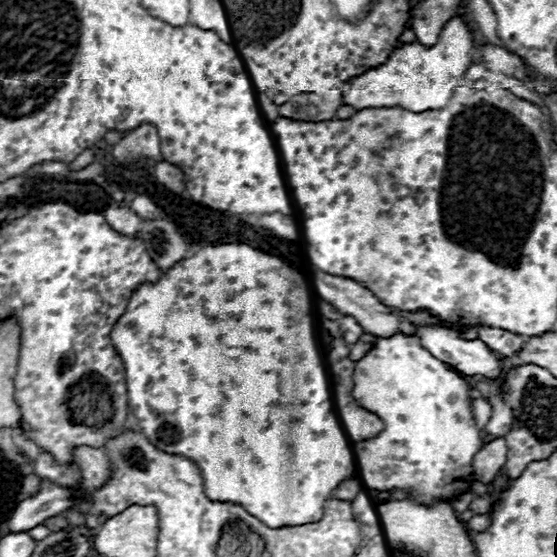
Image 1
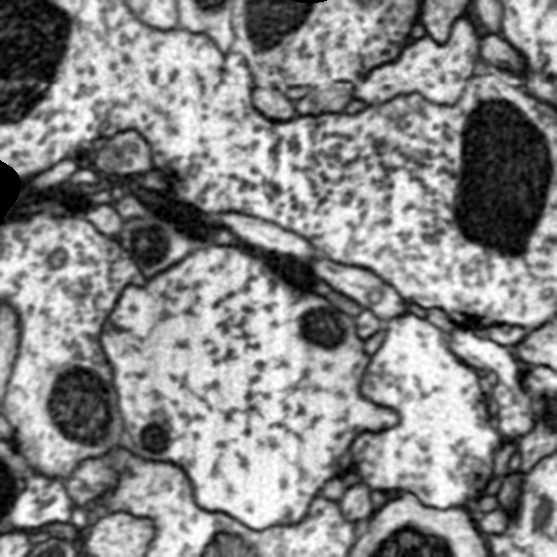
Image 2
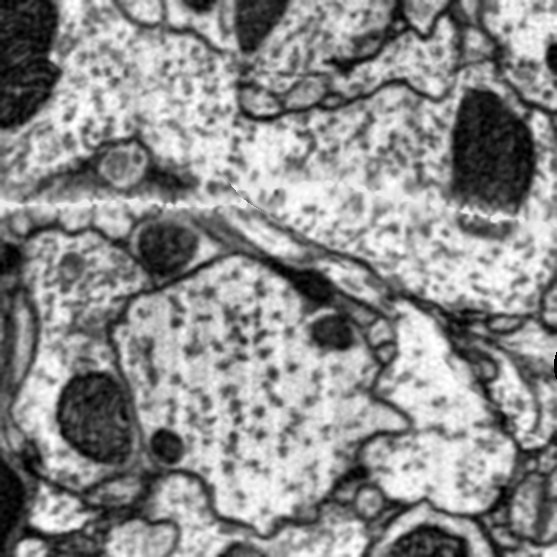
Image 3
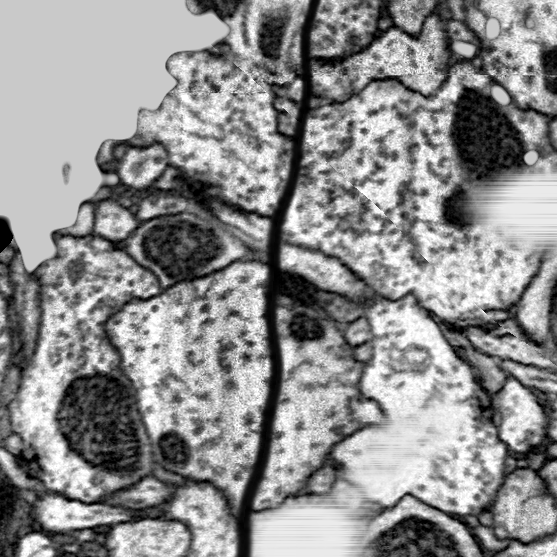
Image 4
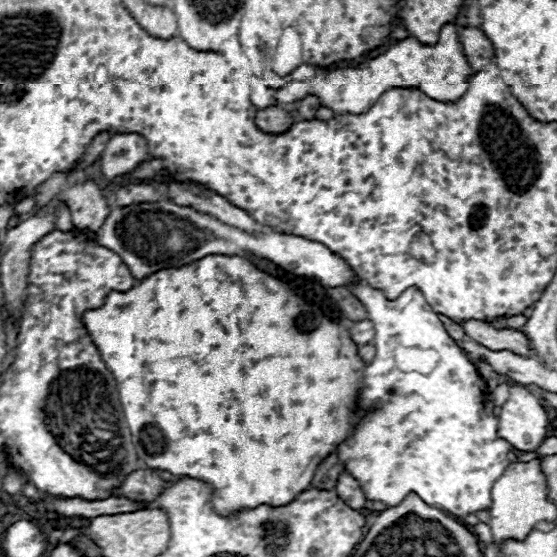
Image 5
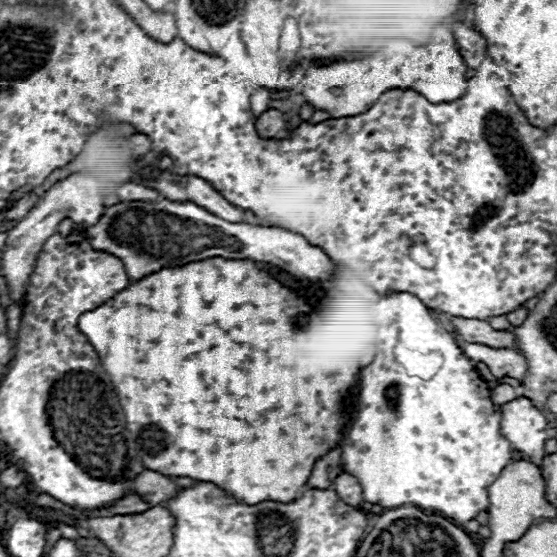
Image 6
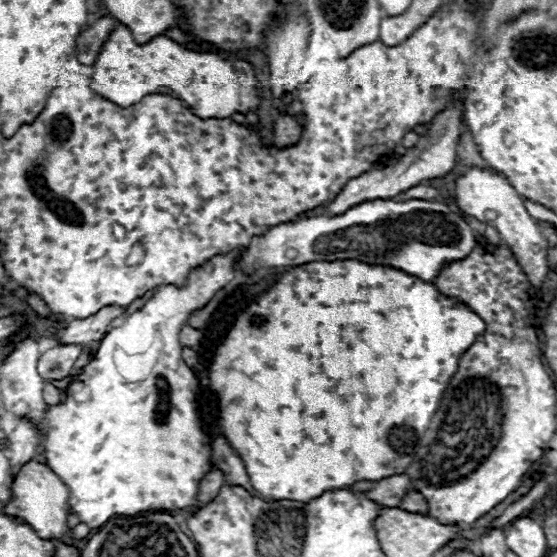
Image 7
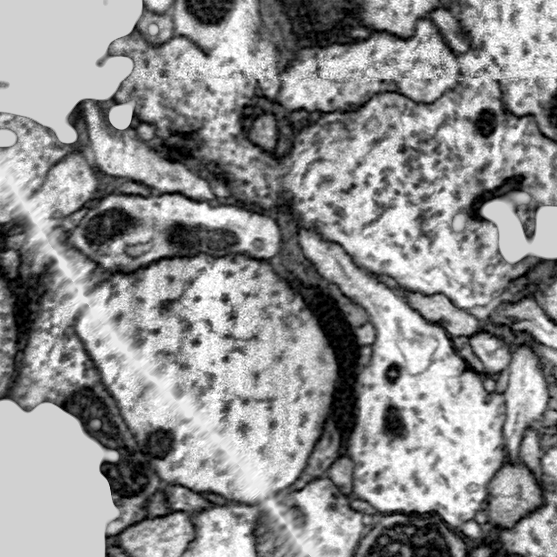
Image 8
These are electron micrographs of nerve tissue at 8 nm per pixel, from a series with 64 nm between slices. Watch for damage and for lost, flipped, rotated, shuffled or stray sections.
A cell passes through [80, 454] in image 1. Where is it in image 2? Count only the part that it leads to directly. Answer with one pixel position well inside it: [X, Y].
[93, 478]

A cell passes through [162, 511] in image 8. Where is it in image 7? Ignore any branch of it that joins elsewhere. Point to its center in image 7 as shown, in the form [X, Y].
[414, 503]

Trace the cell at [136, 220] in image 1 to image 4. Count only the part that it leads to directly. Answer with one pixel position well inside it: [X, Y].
[113, 222]

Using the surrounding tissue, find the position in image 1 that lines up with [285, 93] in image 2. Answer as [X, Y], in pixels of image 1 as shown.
[269, 98]

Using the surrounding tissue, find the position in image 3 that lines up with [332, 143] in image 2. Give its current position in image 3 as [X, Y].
[318, 136]

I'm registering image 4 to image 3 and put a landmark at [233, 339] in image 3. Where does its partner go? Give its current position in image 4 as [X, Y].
[243, 341]

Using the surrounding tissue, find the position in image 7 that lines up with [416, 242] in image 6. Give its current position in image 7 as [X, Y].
[140, 242]

